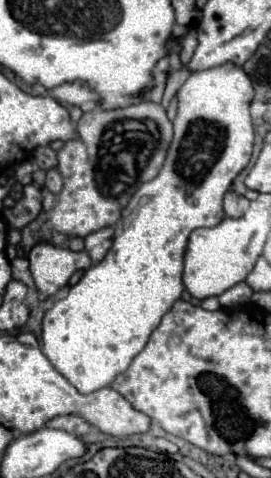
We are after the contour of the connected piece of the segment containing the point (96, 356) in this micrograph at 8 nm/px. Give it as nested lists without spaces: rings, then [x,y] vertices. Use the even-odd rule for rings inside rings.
[[[223,64],[223,66],[217,66],[217,68],[209,68],[209,70],[201,70],[201,72],[193,72],[185,84],[179,88],[177,92],[177,100],[179,100],[179,108],[177,108],[177,116],[173,120],[173,140],[171,140],[171,146],[169,146],[169,152],[167,152],[167,158],[165,158],[165,164],[163,168],[159,170],[159,174],[141,184],[141,188],[133,194],[133,198],[129,200],[129,204],[123,208],[121,212],[121,218],[119,222],[115,224],[115,238],[113,238],[113,246],[111,250],[113,252],[107,252],[107,256],[91,266],[89,270],[85,270],[83,278],[69,288],[69,294],[65,300],[59,300],[53,304],[53,308],[49,308],[45,312],[45,318],[43,318],[43,336],[41,336],[41,348],[43,348],[43,354],[49,358],[49,362],[55,366],[55,370],[59,374],[63,374],[81,394],[89,394],[89,392],[95,392],[103,386],[109,386],[121,372],[127,370],[127,366],[133,362],[133,358],[143,350],[143,346],[147,344],[149,336],[151,336],[151,330],[155,330],[155,326],[159,326],[163,314],[167,310],[171,310],[171,306],[181,298],[185,286],[183,286],[183,280],[181,280],[181,274],[183,274],[183,252],[185,252],[185,246],[187,246],[187,238],[191,234],[191,230],[195,228],[211,228],[211,226],[217,226],[221,220],[223,220],[223,196],[225,192],[229,190],[231,182],[235,180],[235,176],[249,164],[251,160],[251,152],[253,152],[253,122],[251,122],[251,116],[249,116],[249,104],[251,104],[251,98],[253,98],[253,90],[251,90],[251,80],[247,78],[247,74],[243,74],[243,70],[235,64]]]

